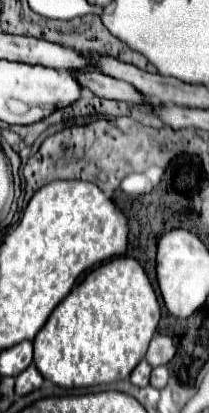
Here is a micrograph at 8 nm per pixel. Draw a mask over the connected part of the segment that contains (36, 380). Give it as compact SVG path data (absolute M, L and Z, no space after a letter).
M30 365L26 371L22 371L22 375L16 377L16 393L18 395L28 395L34 389L38 389L42 385L42 381L44 379L42 379L40 371L34 365Z

